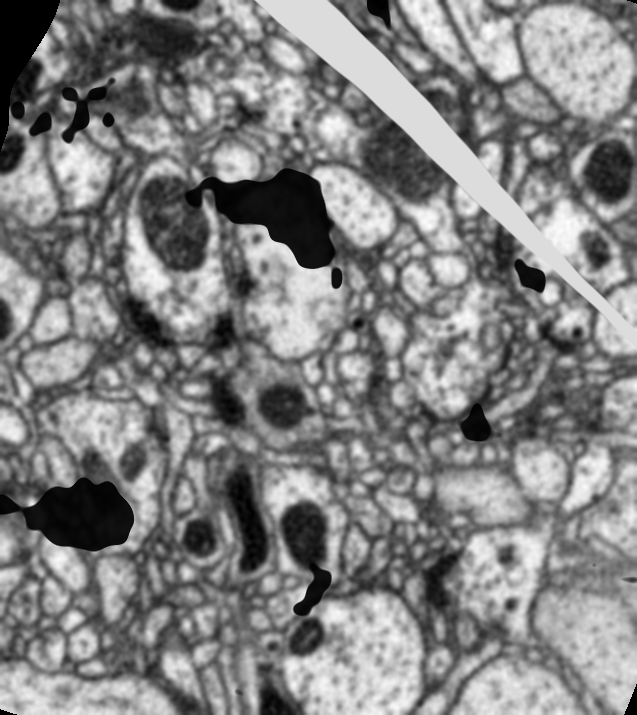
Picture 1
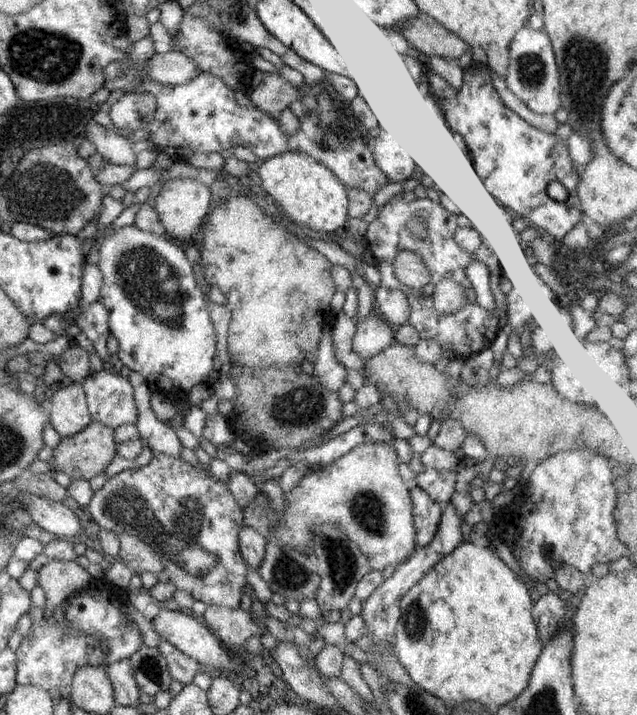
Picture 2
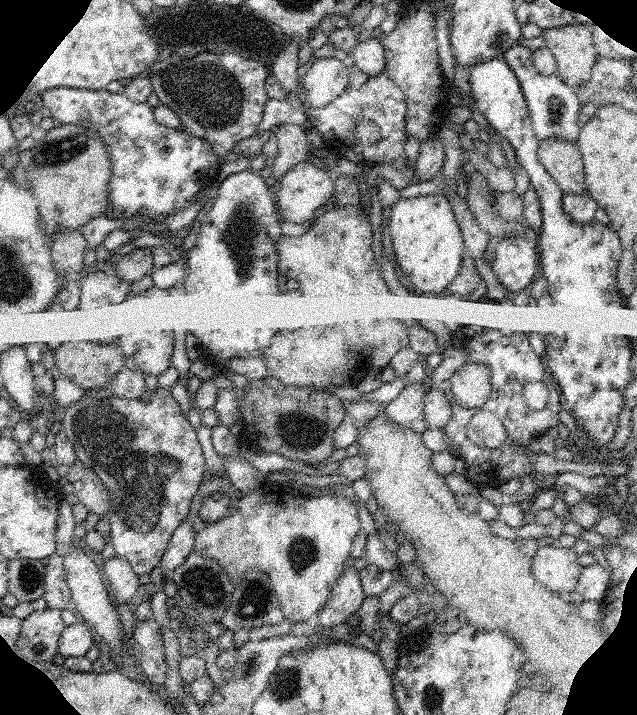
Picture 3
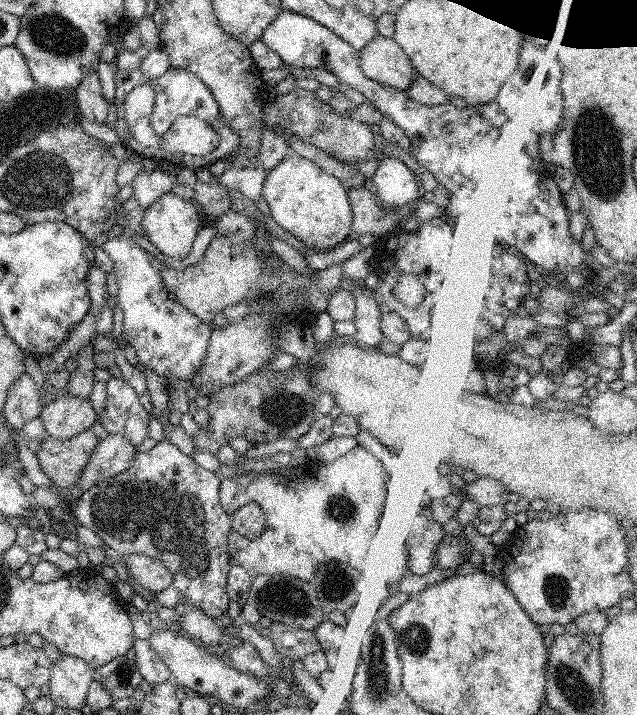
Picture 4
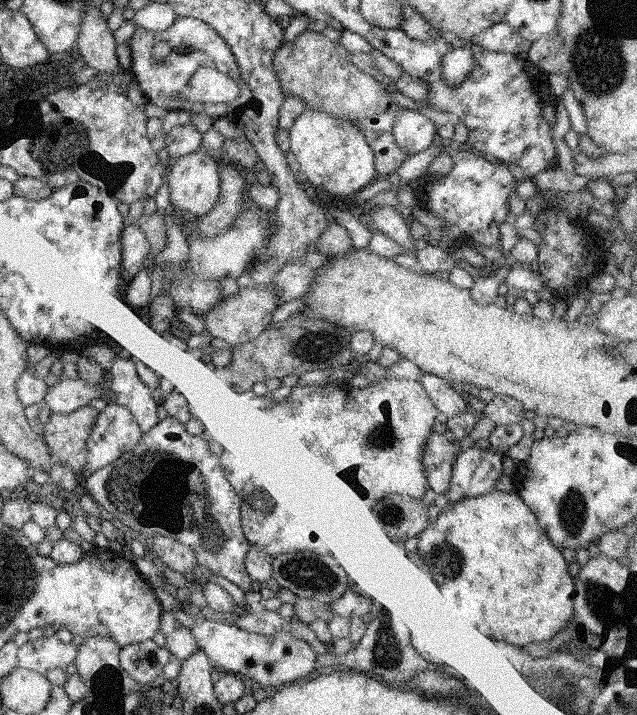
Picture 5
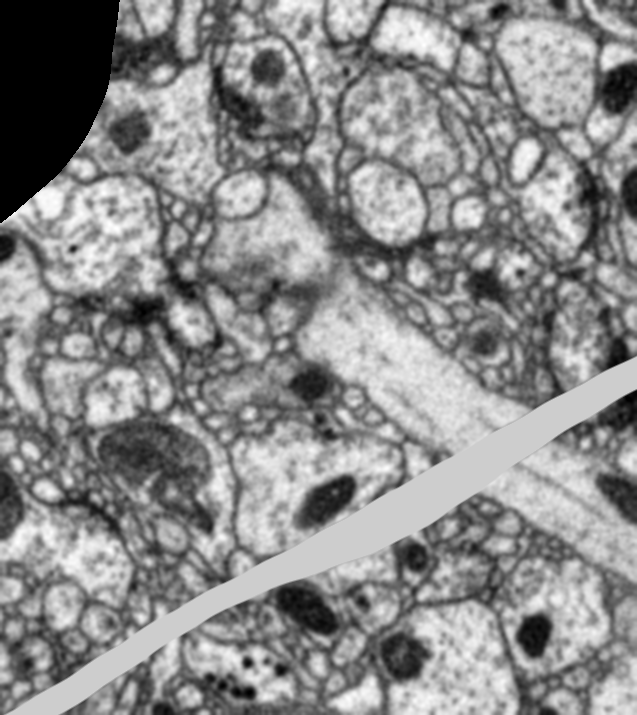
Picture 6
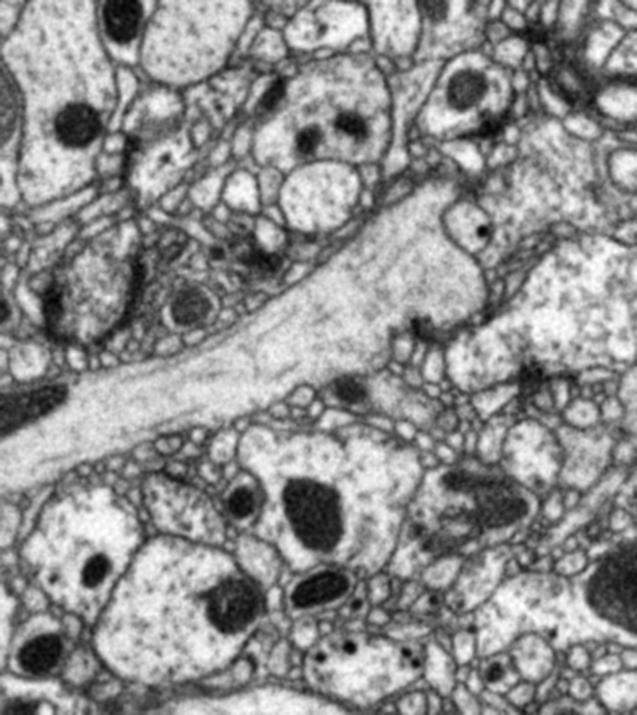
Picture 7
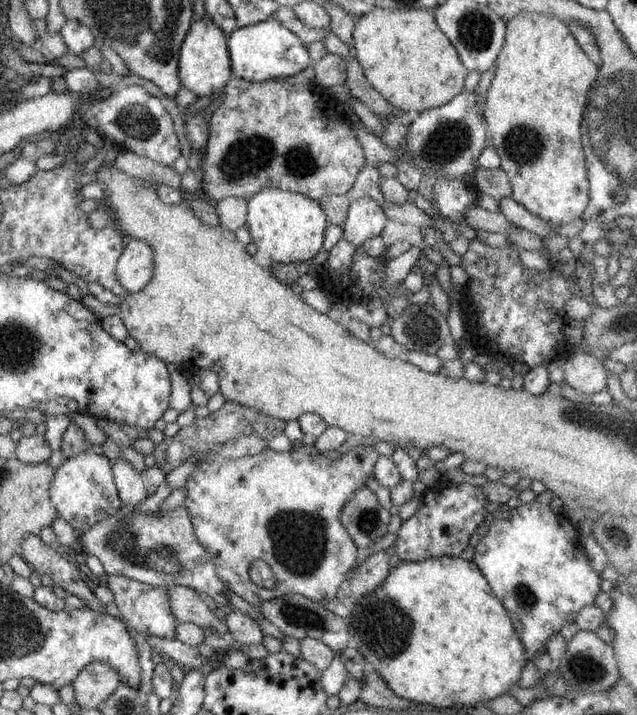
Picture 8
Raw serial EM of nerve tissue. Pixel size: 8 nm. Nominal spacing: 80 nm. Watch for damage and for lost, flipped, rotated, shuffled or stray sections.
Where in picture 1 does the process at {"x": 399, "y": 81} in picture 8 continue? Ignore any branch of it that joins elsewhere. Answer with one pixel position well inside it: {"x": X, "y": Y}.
{"x": 573, "y": 52}

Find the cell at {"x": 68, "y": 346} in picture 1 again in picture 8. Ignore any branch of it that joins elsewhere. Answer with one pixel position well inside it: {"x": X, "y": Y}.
{"x": 25, "y": 506}

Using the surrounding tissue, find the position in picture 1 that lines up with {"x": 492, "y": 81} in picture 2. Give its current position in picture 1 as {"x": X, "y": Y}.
{"x": 561, "y": 158}

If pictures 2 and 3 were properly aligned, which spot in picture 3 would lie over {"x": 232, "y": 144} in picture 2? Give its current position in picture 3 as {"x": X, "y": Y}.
{"x": 382, "y": 162}

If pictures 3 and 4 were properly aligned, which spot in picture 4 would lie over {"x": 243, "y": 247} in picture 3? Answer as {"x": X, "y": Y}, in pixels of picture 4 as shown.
{"x": 156, "y": 301}

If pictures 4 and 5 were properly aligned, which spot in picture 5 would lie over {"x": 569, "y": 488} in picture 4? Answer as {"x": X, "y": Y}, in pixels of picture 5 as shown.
{"x": 582, "y": 402}

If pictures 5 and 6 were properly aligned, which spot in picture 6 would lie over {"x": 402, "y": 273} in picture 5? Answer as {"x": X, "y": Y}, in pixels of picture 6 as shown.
{"x": 414, "y": 339}

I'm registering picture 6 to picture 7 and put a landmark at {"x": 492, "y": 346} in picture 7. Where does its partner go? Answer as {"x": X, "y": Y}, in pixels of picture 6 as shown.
{"x": 178, "y": 305}

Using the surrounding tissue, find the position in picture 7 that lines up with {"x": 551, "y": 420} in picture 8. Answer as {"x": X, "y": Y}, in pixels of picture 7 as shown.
{"x": 64, "y": 404}

